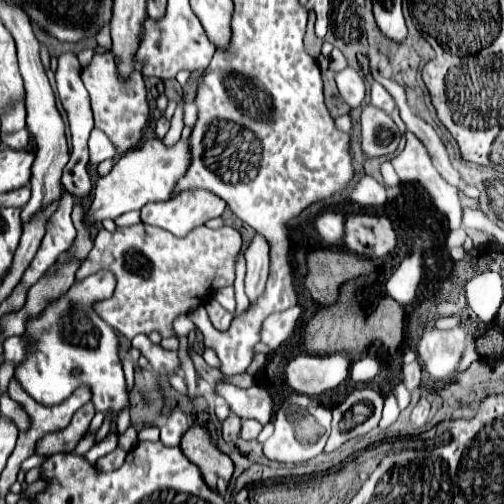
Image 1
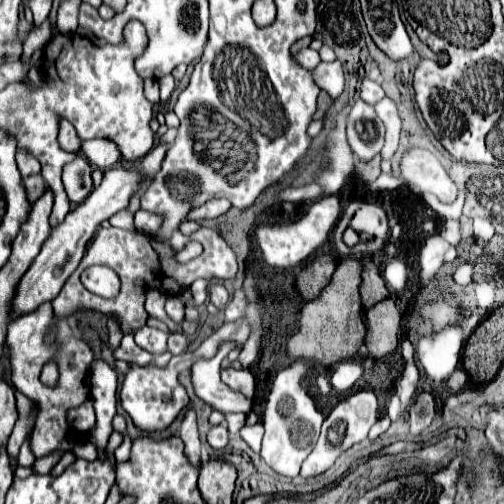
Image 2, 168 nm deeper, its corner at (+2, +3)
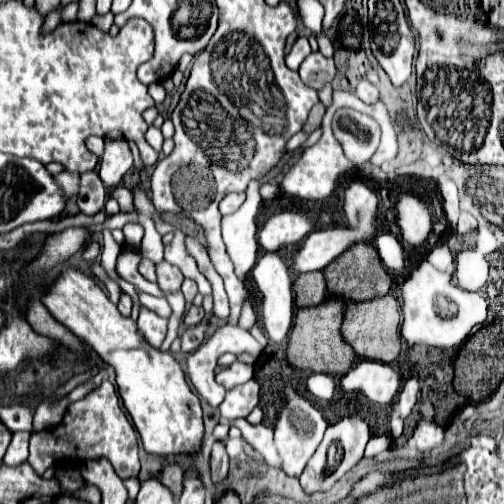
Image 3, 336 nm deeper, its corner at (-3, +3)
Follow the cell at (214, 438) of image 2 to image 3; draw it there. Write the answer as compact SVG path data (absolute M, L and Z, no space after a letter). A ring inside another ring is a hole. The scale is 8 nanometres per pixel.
M216 440L212 446L210 466L212 466L212 480L214 482L220 482L228 474L228 454L226 454L226 446L222 444L222 440Z

